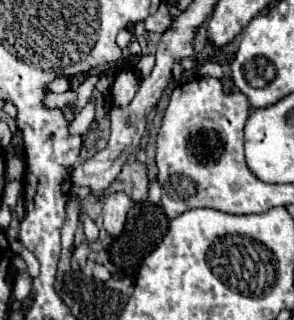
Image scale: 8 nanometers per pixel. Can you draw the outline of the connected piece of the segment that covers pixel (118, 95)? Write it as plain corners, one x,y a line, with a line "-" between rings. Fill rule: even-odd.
133,70
119,72
113,82
113,90
111,90
113,92
113,106
129,104
137,92
137,84
139,84
139,78

